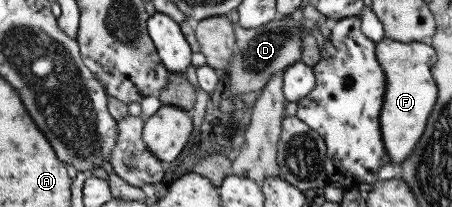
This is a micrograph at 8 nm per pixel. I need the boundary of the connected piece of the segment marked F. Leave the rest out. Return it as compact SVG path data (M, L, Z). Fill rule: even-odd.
M382 38L375 43L375 58L385 77L385 90L379 115L382 145L391 159L391 164L399 164L416 147L434 105L436 84L429 71L436 54L426 40L399 42Z

